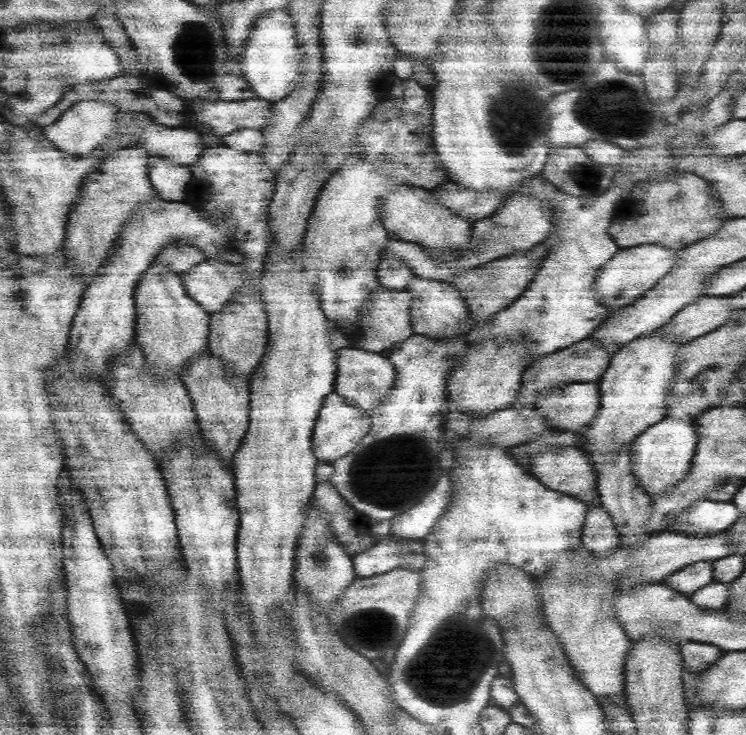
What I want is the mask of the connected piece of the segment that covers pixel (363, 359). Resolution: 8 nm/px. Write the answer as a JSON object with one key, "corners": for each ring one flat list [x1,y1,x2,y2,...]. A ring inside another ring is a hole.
{"corners":[[341,347,337,349,337,371,334,392,343,396,346,401,372,411,388,394,396,378,396,369,390,359,380,354,372,354,356,347]]}

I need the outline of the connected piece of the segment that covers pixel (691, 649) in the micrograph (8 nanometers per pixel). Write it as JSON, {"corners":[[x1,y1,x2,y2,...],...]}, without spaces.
{"corners":[[685,641,677,646,683,657,683,668,692,673,701,673,718,662,724,651,719,647,694,641]]}

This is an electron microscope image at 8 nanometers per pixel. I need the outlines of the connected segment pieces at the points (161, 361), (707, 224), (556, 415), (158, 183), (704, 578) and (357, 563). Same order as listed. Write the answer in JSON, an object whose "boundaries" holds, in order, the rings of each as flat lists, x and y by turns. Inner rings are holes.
{"boundaries":[[[160,266,160,270,156,270,156,278,148,274,148,278,140,280,136,294,133,294,138,316,134,341,138,343,143,350,144,358,152,363,152,366,171,366,176,373,180,373,196,353,206,349,208,338,209,312,193,298,180,294,181,284,181,277,177,275,176,270],[156,286,164,286,164,294,168,294,168,298,158,298,158,308,154,303,148,308,146,294,156,294]],[[696,174,670,178,668,180,642,182,642,186,634,186,628,190,628,196,610,213,608,234,620,248,638,245,660,245,668,248,682,248,709,238,716,234,722,225,721,220,711,216,709,211,709,184]],[[580,381,553,389,548,396,538,398,534,402,534,408,543,412,549,426,558,431,575,432,579,426,584,426,596,418,600,401,599,383]],[[149,155,150,168,148,168,148,176,150,176,150,182,154,184,154,190,156,190,158,197,162,200,184,200,184,190,190,182,190,178,194,177,194,174,190,172,192,166,174,166,168,158,157,158,158,155,152,157]],[[700,561,693,562,691,565,666,576,662,583,672,590,688,596,715,581,713,563,711,561]],[[378,539,368,550,352,557,353,572,360,578,390,572,400,567,404,552,396,541]]]}

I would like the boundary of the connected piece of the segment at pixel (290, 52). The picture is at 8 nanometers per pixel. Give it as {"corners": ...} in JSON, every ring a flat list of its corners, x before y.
{"corners":[[286,8,261,12,266,16,258,15,258,24,254,30,252,26,246,32,246,46,240,51,238,64,236,59,234,64,237,67,237,73,242,74,252,90,254,90,257,98,268,100,274,104,284,97,287,97,294,88,302,86,302,60,300,60,300,46,298,46,298,38,296,38,296,30,294,30,294,22,288,16,288,12,284,12]]}

